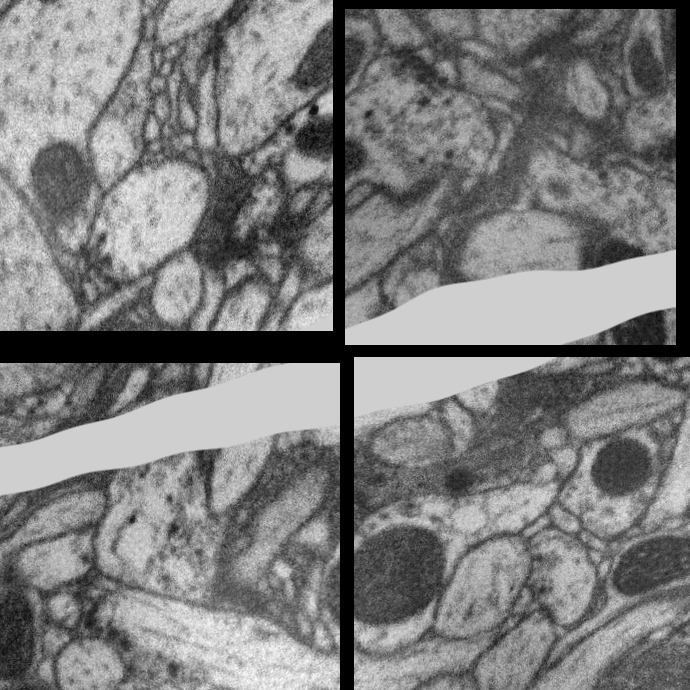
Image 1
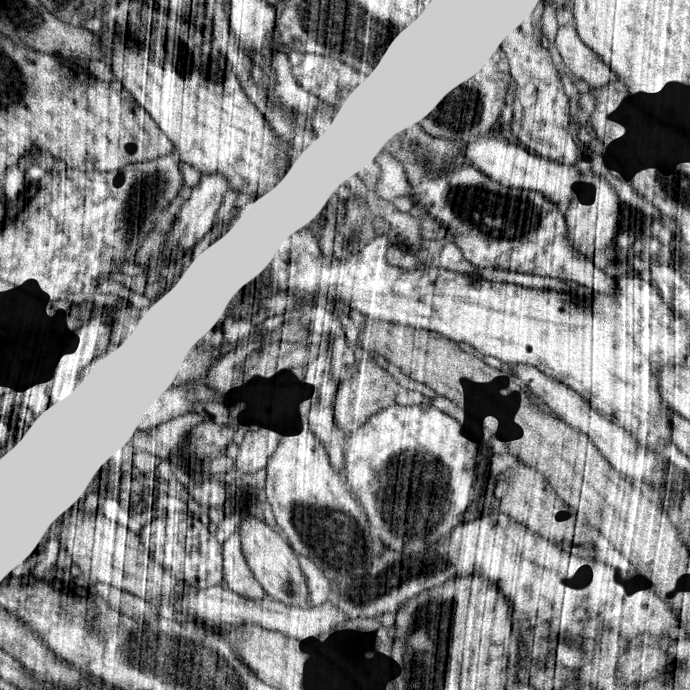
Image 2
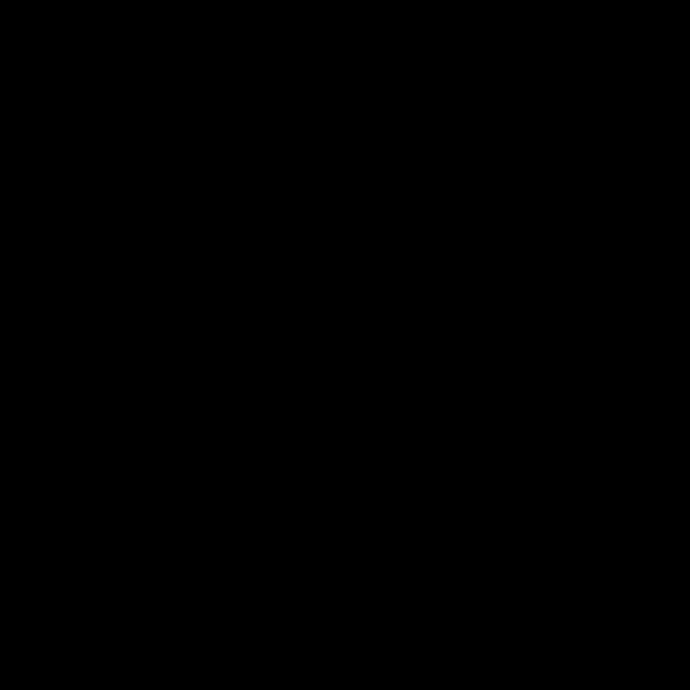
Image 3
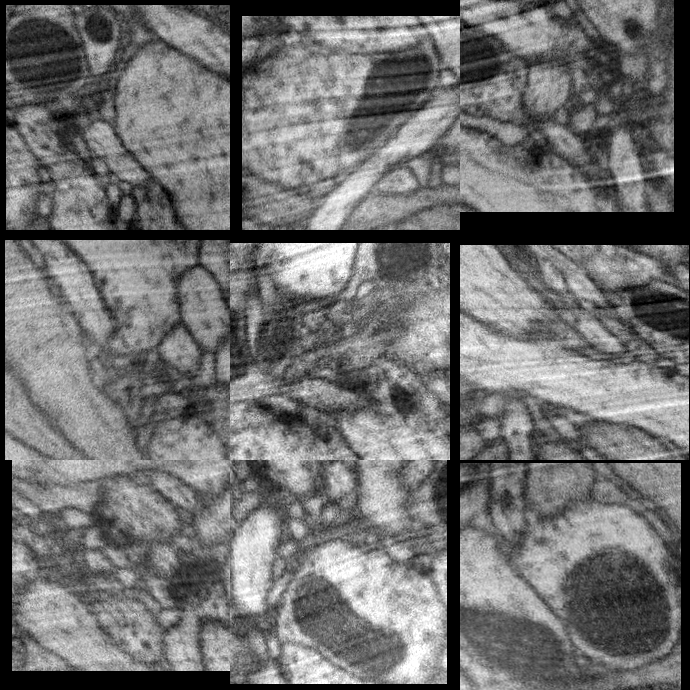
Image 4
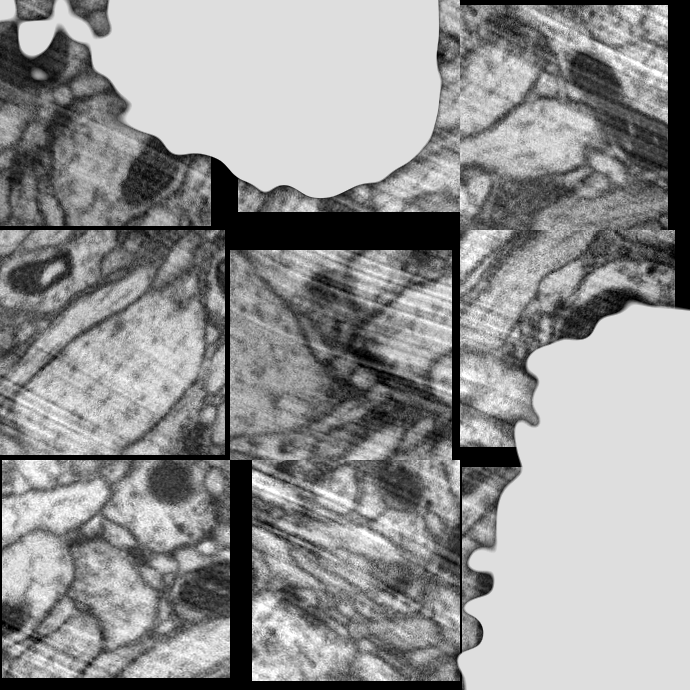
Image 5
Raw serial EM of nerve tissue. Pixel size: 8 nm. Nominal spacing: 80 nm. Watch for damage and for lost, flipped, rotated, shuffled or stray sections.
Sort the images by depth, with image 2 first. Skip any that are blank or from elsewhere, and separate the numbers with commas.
2, 4, 5, 1

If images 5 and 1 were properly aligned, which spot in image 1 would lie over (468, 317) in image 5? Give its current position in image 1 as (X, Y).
(221, 575)

